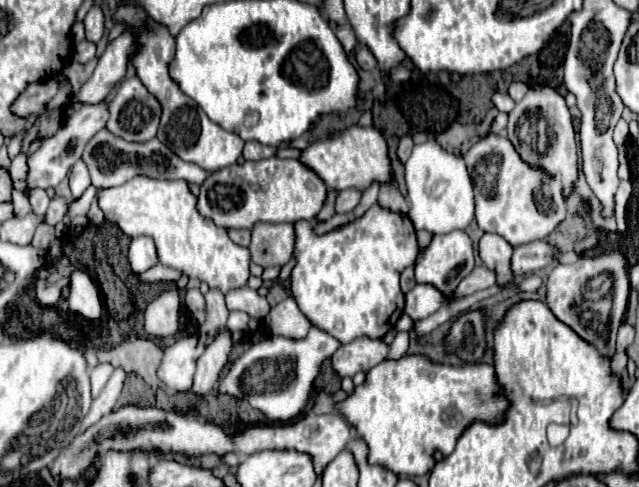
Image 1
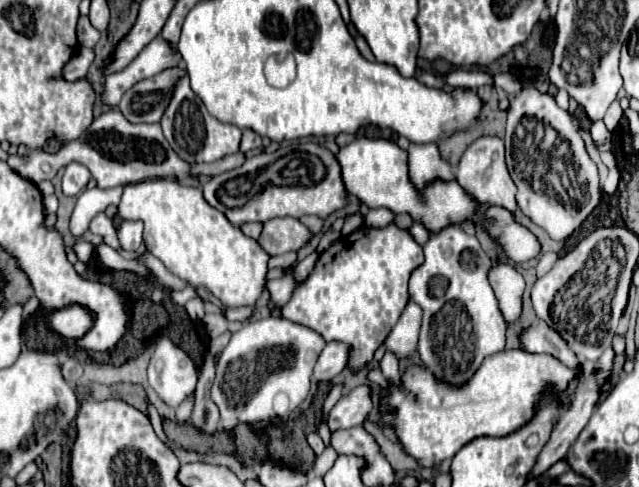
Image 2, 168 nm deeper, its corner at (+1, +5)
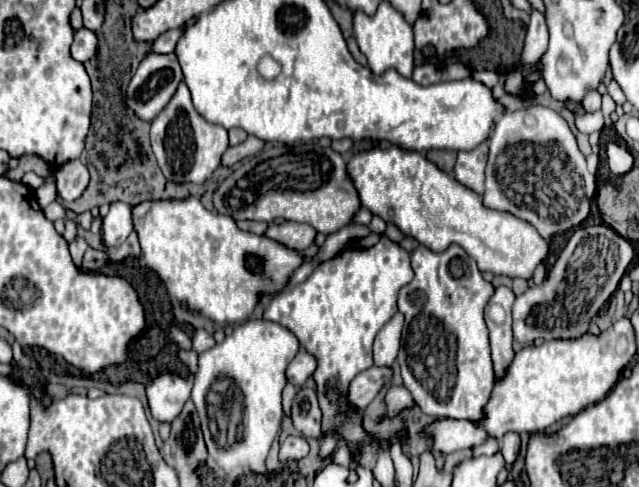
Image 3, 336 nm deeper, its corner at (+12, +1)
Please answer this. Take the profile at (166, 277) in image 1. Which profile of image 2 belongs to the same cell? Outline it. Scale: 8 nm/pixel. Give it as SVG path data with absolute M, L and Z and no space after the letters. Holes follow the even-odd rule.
M99 213L93 217L91 221L91 227L89 227L91 233L97 233L105 239L107 245L111 245L113 249L119 249L119 241L117 241L117 235L115 235L115 227L113 227L113 221L105 215L105 213Z

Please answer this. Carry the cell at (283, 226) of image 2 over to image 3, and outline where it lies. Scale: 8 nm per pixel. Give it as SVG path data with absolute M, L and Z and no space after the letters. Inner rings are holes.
M286 221L282 225L274 225L270 223L266 233L264 233L268 239L274 239L276 243L288 247L288 249L294 249L294 251L304 251L308 249L312 243L314 243L314 237L316 237L316 229L306 225L306 223L292 223L292 221Z

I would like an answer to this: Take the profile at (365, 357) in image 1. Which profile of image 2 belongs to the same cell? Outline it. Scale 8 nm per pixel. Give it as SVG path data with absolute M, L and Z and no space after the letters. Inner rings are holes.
M335 341L327 343L313 367L313 379L331 381L347 367L347 357L349 357L349 347L345 343L335 343Z

